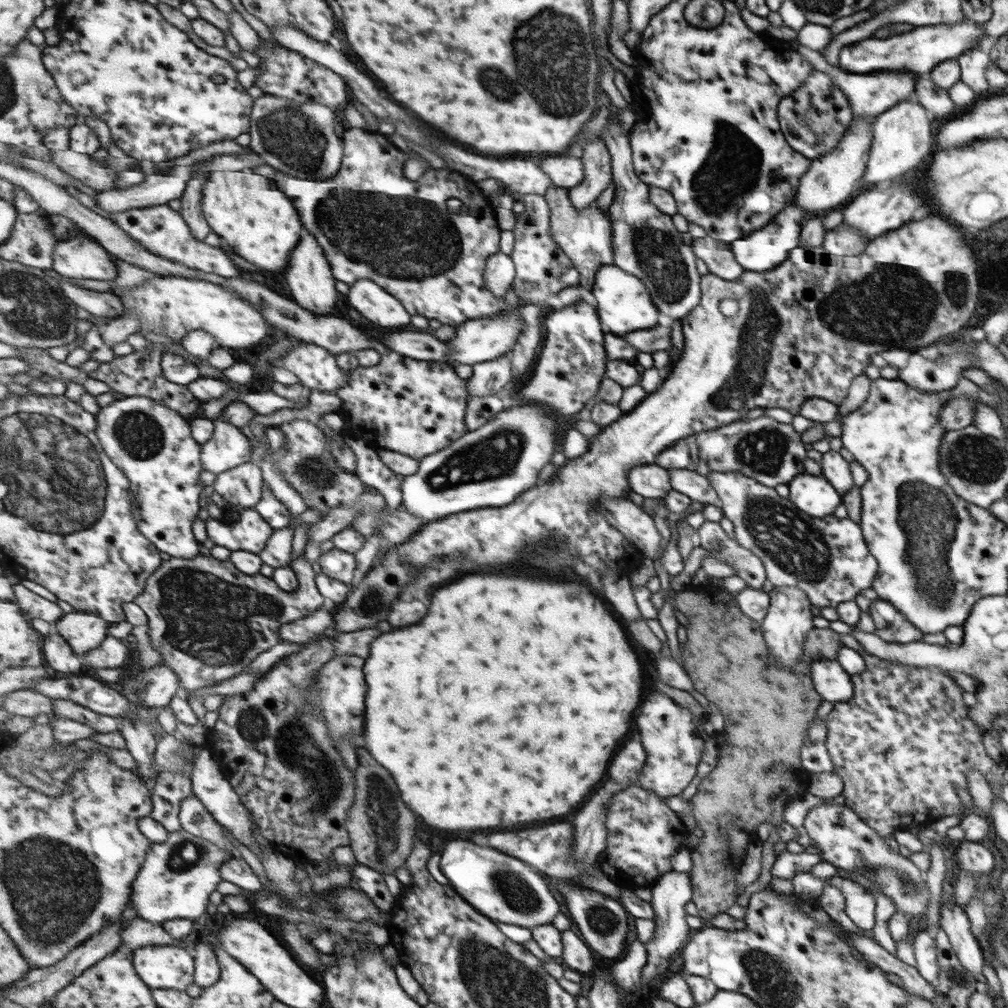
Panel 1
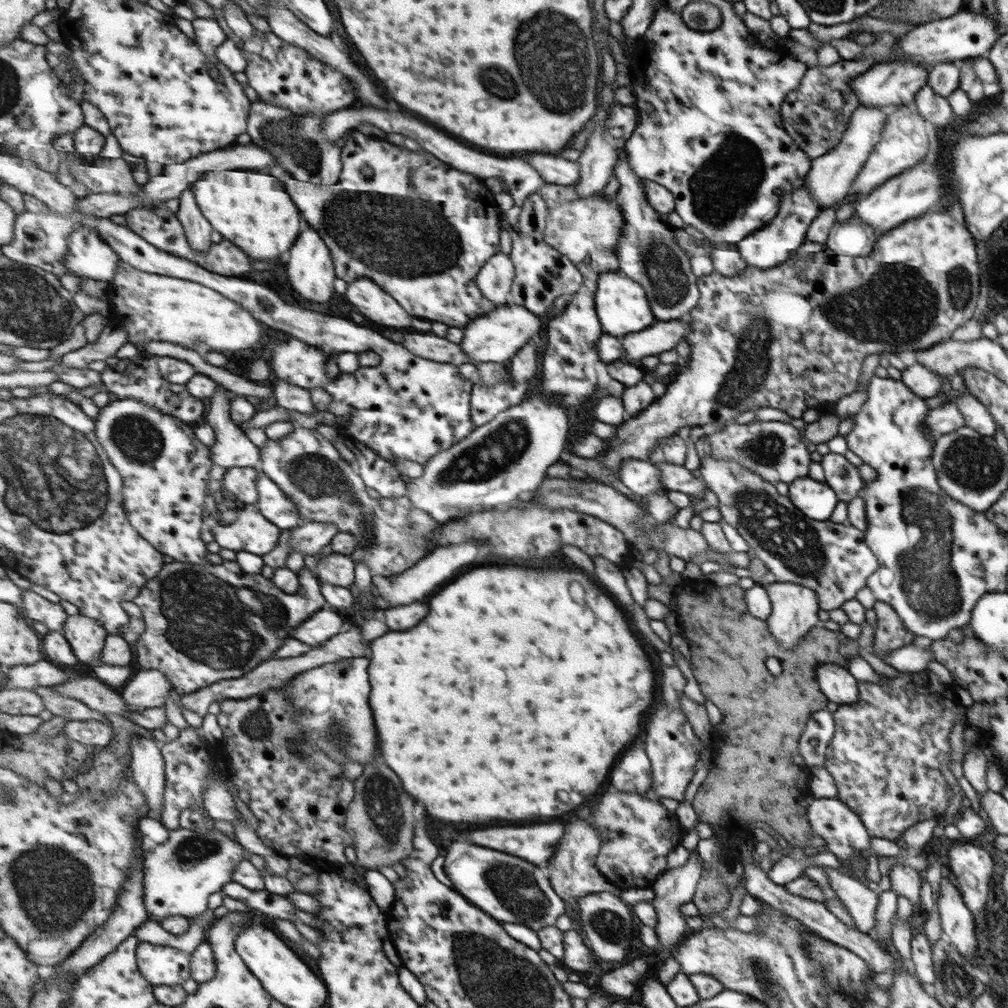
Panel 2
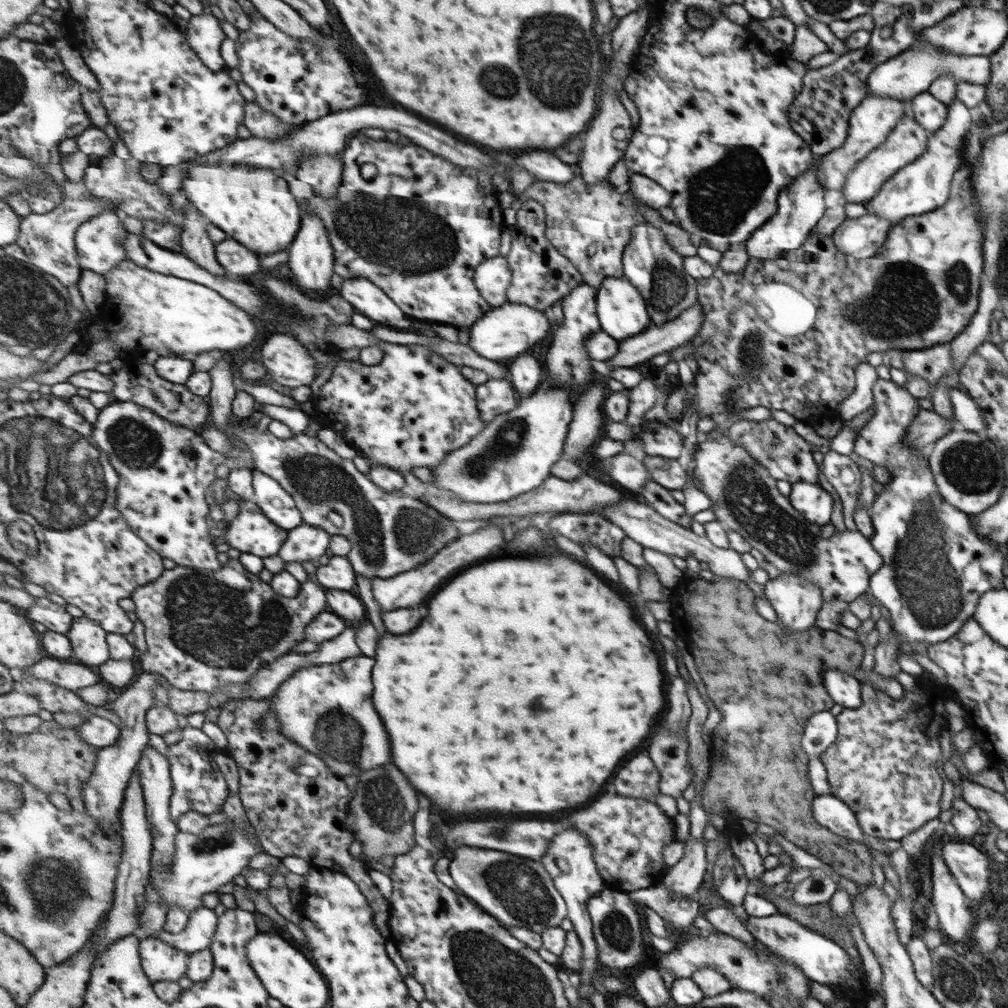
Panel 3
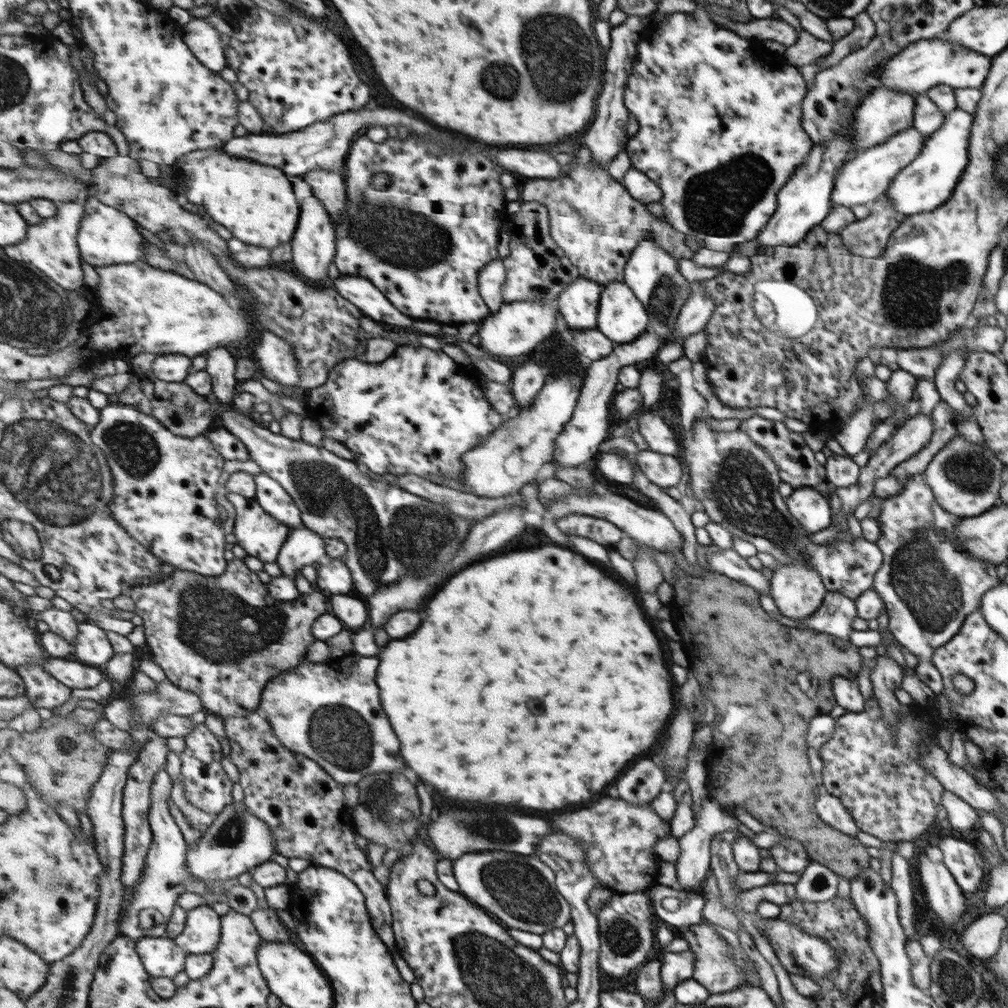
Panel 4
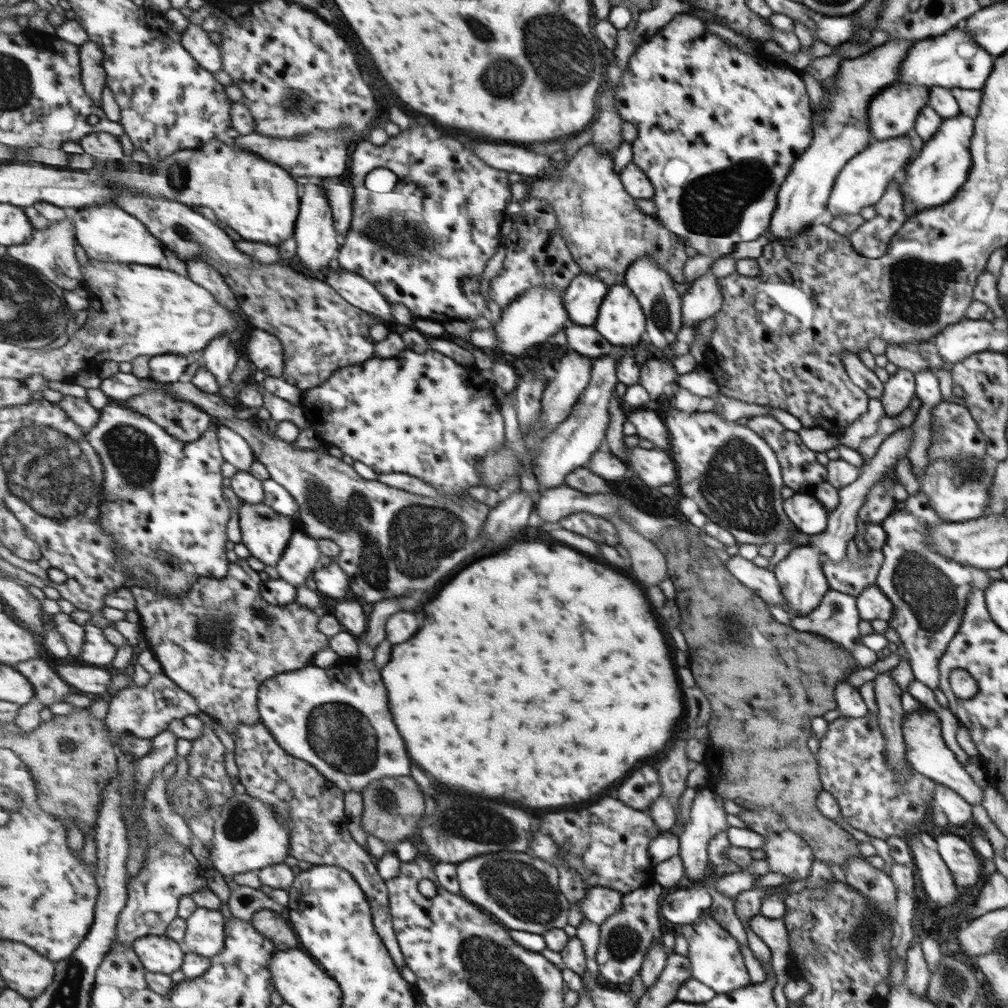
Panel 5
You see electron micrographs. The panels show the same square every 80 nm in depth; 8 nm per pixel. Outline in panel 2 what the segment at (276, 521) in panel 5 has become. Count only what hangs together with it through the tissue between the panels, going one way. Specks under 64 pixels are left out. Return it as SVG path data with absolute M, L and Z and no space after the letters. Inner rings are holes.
M248 504L238 510L239 515L233 523L212 528L215 542L236 554L246 551L263 557L277 548L282 528L273 524L257 506Z

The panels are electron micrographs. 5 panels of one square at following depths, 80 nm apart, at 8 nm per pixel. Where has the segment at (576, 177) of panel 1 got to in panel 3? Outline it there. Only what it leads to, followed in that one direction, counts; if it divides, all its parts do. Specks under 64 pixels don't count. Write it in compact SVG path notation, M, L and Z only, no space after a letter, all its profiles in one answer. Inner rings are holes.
M529 152L515 156L512 164L530 172L538 181L566 183L573 180L576 175L574 164L567 164L559 159L559 153Z

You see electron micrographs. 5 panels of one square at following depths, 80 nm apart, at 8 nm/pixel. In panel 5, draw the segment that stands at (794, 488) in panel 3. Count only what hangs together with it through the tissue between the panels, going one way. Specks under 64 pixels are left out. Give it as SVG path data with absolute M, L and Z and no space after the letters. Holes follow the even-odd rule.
M794 493L784 500L784 509L801 535L819 535L827 528L827 509L809 493Z

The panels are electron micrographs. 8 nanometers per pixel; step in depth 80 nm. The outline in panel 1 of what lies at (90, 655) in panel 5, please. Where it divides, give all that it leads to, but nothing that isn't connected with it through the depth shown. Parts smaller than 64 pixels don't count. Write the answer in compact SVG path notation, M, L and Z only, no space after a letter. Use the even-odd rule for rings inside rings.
M74 610L64 615L54 630L67 639L79 657L99 648L109 635L111 623L93 613Z

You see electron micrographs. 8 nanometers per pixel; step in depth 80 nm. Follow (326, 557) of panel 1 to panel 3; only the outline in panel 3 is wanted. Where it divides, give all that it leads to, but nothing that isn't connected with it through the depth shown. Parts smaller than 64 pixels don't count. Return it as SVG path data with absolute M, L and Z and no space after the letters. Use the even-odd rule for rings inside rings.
M333 555L325 566L317 565L314 579L325 590L353 591L359 585L350 558L336 555Z

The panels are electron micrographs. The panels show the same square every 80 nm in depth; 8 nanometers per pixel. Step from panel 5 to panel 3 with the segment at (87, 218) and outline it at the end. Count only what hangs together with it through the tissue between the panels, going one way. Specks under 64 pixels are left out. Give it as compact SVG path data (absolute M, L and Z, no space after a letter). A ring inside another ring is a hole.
M103 212L79 227L76 247L82 270L103 276L128 259L124 241L130 233L115 212Z

